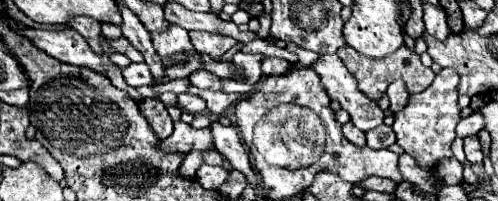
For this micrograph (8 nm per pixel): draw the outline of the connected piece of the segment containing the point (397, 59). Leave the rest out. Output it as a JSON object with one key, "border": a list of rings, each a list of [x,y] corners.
{"border":[[[344,46],[344,48],[340,48],[338,58],[344,62],[344,66],[348,68],[348,72],[352,72],[352,76],[356,76],[356,80],[358,80],[358,84],[360,84],[360,90],[362,90],[368,98],[372,98],[372,100],[378,100],[378,98],[386,92],[386,88],[388,88],[394,80],[398,80],[398,78],[400,78],[400,80],[406,80],[410,94],[416,94],[416,92],[426,90],[426,88],[432,84],[432,80],[434,80],[432,68],[426,68],[426,66],[420,62],[420,56],[418,56],[416,52],[412,52],[410,48],[406,48],[406,46],[398,48],[394,54],[390,54],[390,56],[386,56],[386,58],[380,58],[380,60],[368,60],[368,56],[360,56],[354,48]]]}

